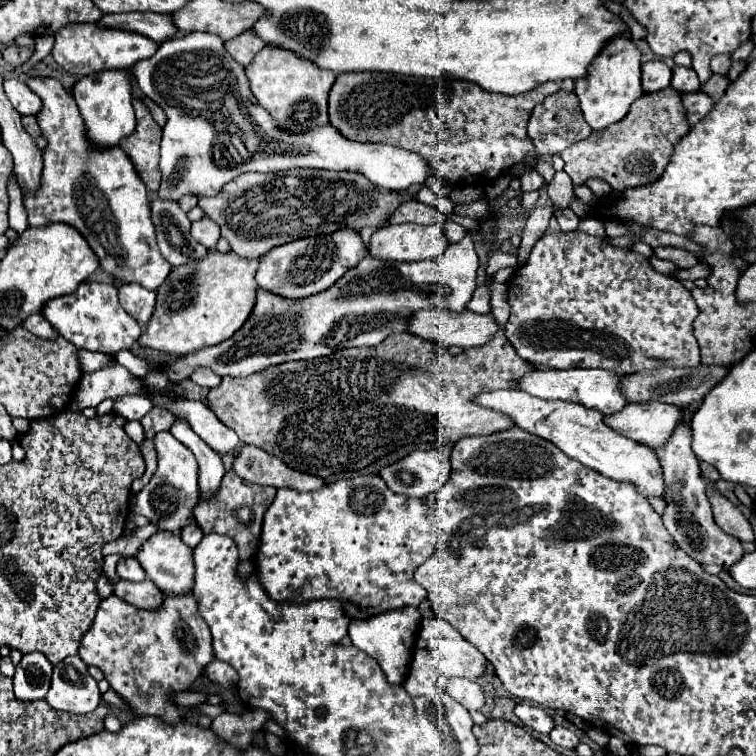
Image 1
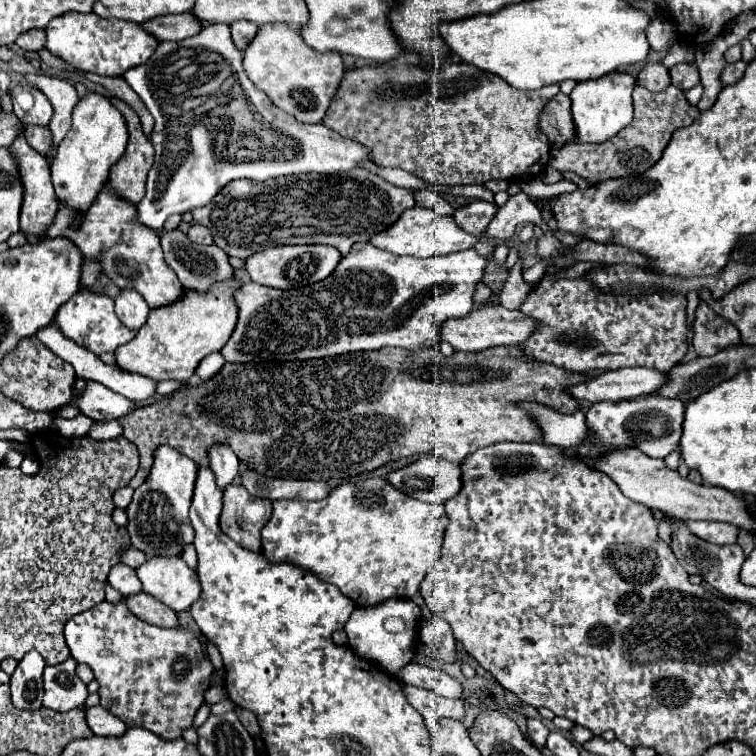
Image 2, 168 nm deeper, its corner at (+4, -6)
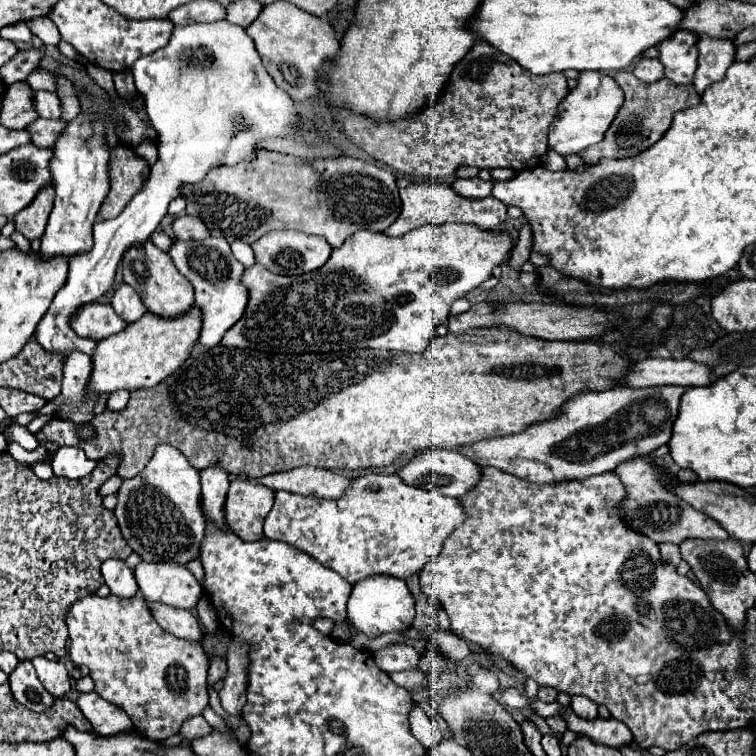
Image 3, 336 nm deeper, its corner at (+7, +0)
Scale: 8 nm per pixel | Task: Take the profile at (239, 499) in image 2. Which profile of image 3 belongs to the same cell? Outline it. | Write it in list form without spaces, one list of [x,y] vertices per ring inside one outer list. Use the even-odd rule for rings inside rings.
[[[247,479],[231,481],[225,501],[225,519],[231,531],[243,541],[263,539],[263,519],[273,507],[273,495],[265,485]]]

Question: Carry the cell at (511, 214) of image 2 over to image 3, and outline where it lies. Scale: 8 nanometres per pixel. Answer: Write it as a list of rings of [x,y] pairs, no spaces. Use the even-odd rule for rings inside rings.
[[[423,181],[423,183],[411,183],[409,187],[401,189],[401,201],[403,209],[397,217],[397,221],[387,227],[387,235],[399,237],[407,231],[413,231],[415,227],[423,225],[441,225],[441,223],[475,223],[483,229],[499,229],[501,223],[507,219],[507,205],[499,203],[493,195],[485,199],[467,199],[457,195],[451,185],[443,181]]]

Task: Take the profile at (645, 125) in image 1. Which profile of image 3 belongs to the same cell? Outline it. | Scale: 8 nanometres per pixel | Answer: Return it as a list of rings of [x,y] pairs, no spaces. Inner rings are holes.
[[[617,71],[613,79],[617,81],[621,91],[625,93],[625,101],[619,107],[619,113],[615,115],[611,127],[607,129],[605,139],[601,143],[597,143],[595,147],[587,147],[587,151],[579,153],[585,159],[587,165],[597,163],[603,157],[623,159],[623,157],[639,155],[641,151],[645,151],[653,143],[657,143],[659,137],[663,137],[663,133],[671,125],[671,117],[673,117],[675,111],[695,107],[701,101],[701,95],[697,93],[697,89],[693,85],[677,85],[677,83],[673,83],[673,89],[671,89],[669,79],[659,79],[655,83],[645,83],[645,81],[639,81],[629,71]]]

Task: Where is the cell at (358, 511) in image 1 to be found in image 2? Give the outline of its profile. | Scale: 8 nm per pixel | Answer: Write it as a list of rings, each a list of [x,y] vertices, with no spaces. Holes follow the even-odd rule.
[[[366,479],[366,481],[358,481],[358,483],[338,485],[336,489],[330,491],[328,497],[324,497],[320,501],[274,501],[272,503],[272,517],[262,529],[262,555],[270,563],[276,561],[276,563],[298,565],[300,569],[306,569],[308,573],[316,575],[320,581],[336,585],[356,607],[374,607],[374,605],[380,605],[380,603],[388,601],[388,599],[412,599],[420,591],[422,577],[438,563],[446,525],[448,525],[448,517],[444,515],[444,505],[430,505],[430,503],[422,503],[418,499],[412,499],[412,497],[400,493],[398,489],[394,489],[384,479]]]

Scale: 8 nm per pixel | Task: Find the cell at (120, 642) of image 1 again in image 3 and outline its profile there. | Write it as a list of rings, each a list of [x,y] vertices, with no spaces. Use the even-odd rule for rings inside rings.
[[[89,595],[85,599],[79,599],[67,615],[67,627],[71,639],[71,661],[89,667],[89,675],[95,681],[95,691],[109,703],[121,707],[131,717],[135,729],[145,735],[145,739],[161,741],[177,735],[183,721],[193,715],[201,715],[209,705],[205,651],[197,643],[187,643],[171,633],[165,633],[153,619],[141,595],[135,595],[131,599],[121,599],[117,595]]]

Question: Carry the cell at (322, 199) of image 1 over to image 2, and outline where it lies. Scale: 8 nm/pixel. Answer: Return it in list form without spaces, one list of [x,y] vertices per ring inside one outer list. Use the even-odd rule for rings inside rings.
[[[352,169],[344,175],[320,175],[320,173],[308,173],[308,175],[290,175],[280,179],[270,179],[266,183],[238,179],[226,185],[218,197],[206,207],[192,209],[192,217],[196,223],[206,225],[212,231],[214,243],[220,249],[226,249],[230,257],[248,259],[252,253],[276,247],[276,245],[308,245],[308,243],[326,243],[334,245],[336,249],[346,255],[356,241],[368,241],[372,235],[380,233],[382,229],[388,229],[406,209],[412,209],[416,205],[412,191],[404,187],[396,187],[382,177],[370,173],[368,169]]]

